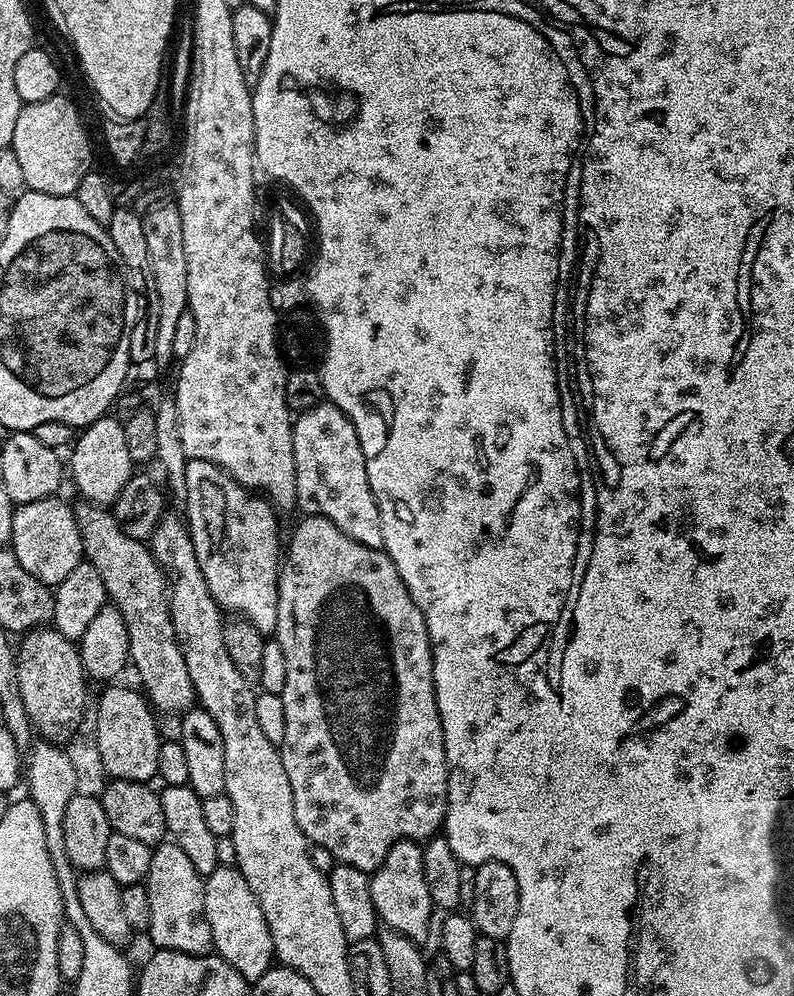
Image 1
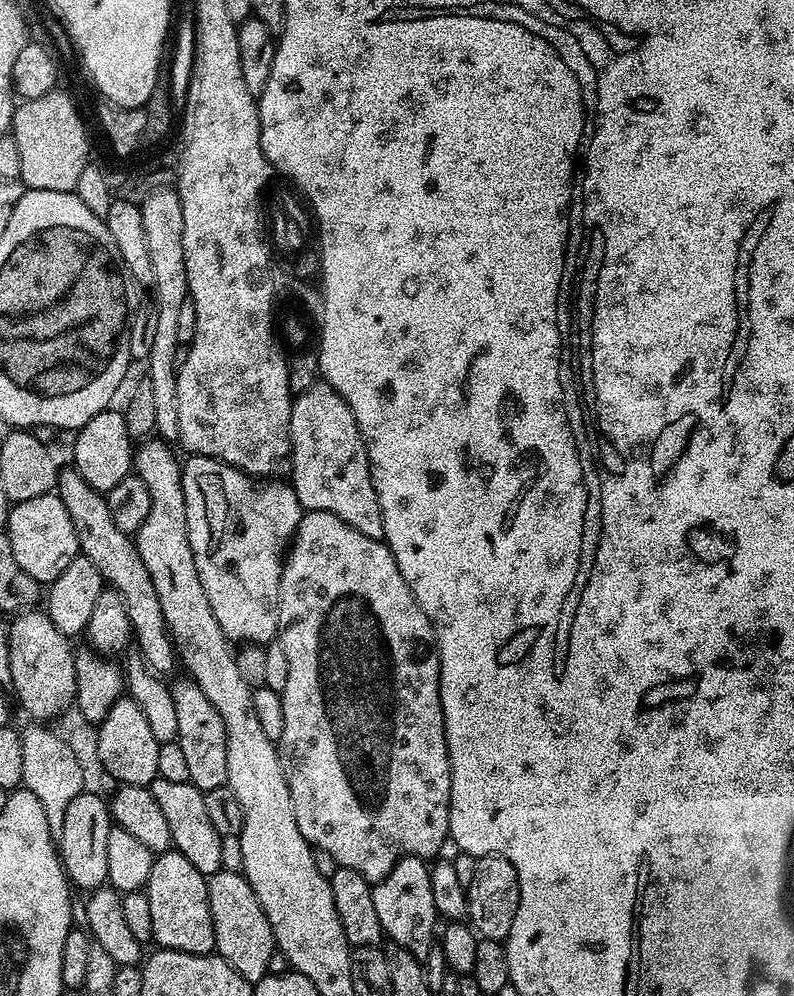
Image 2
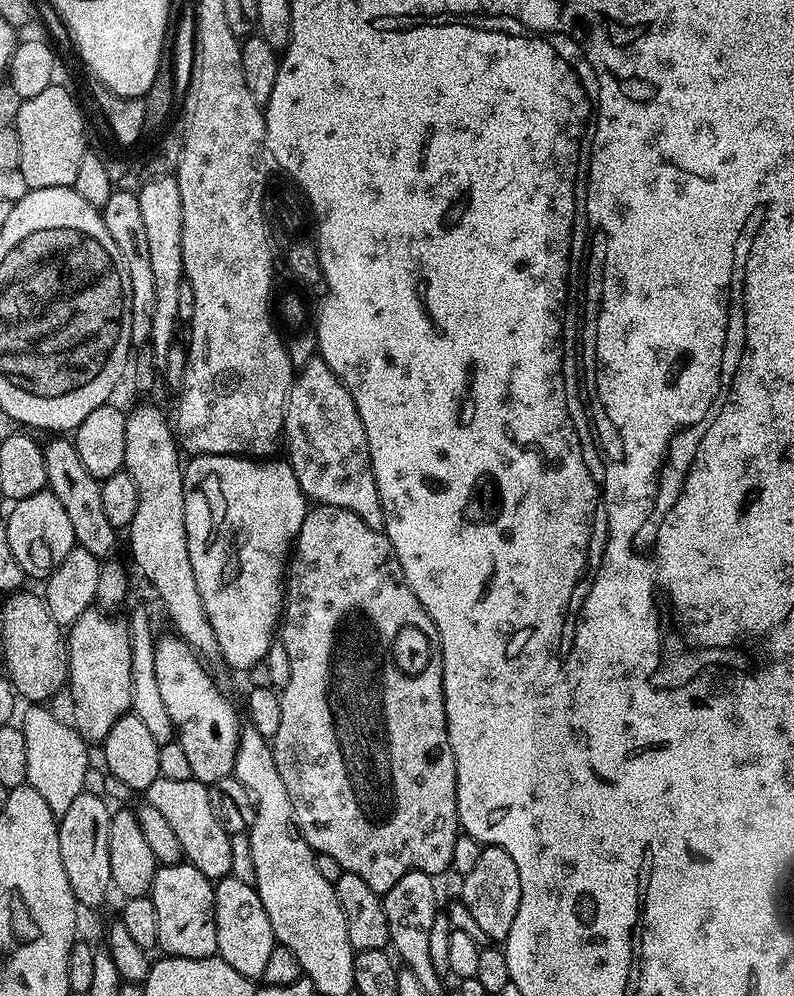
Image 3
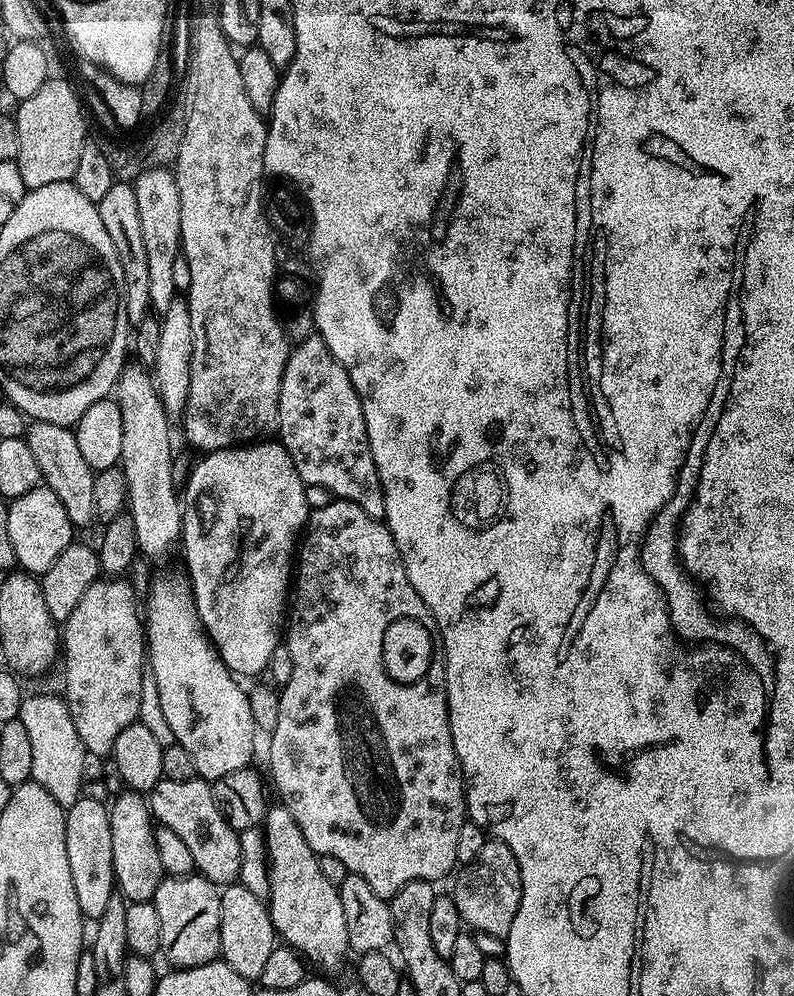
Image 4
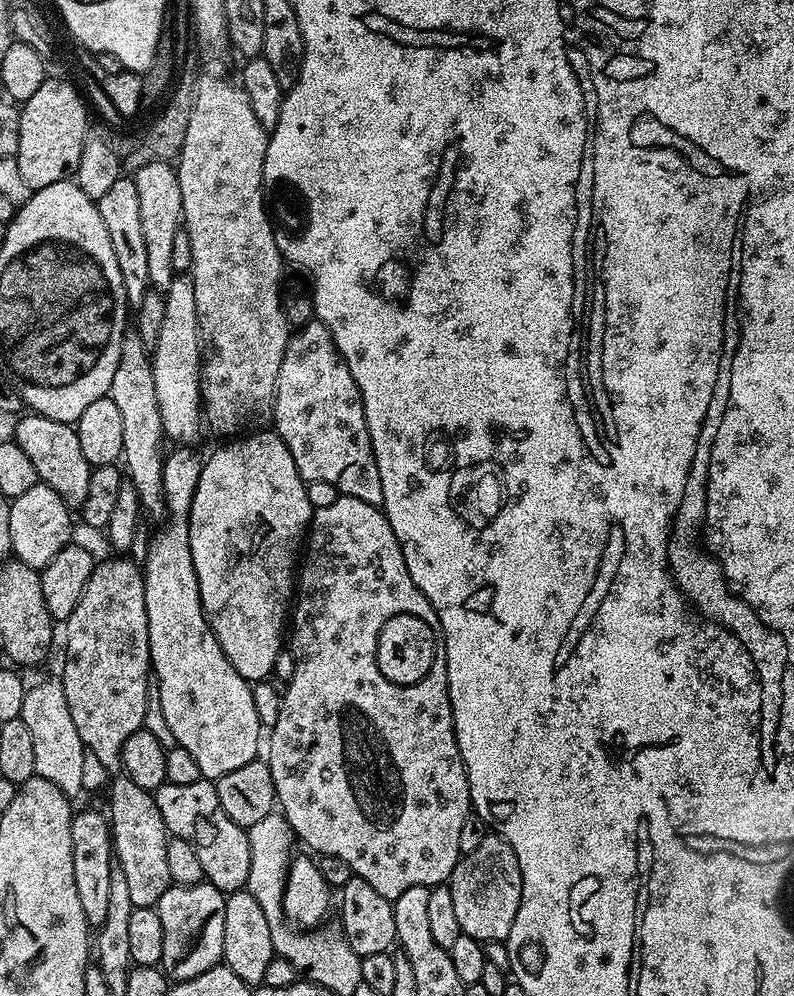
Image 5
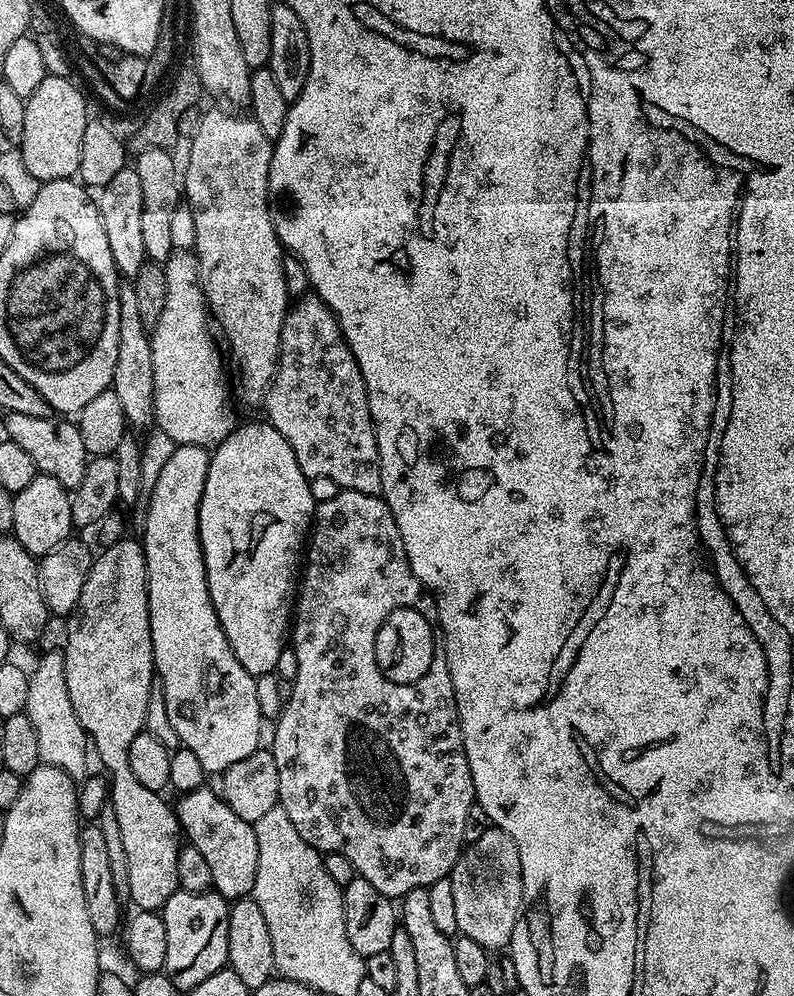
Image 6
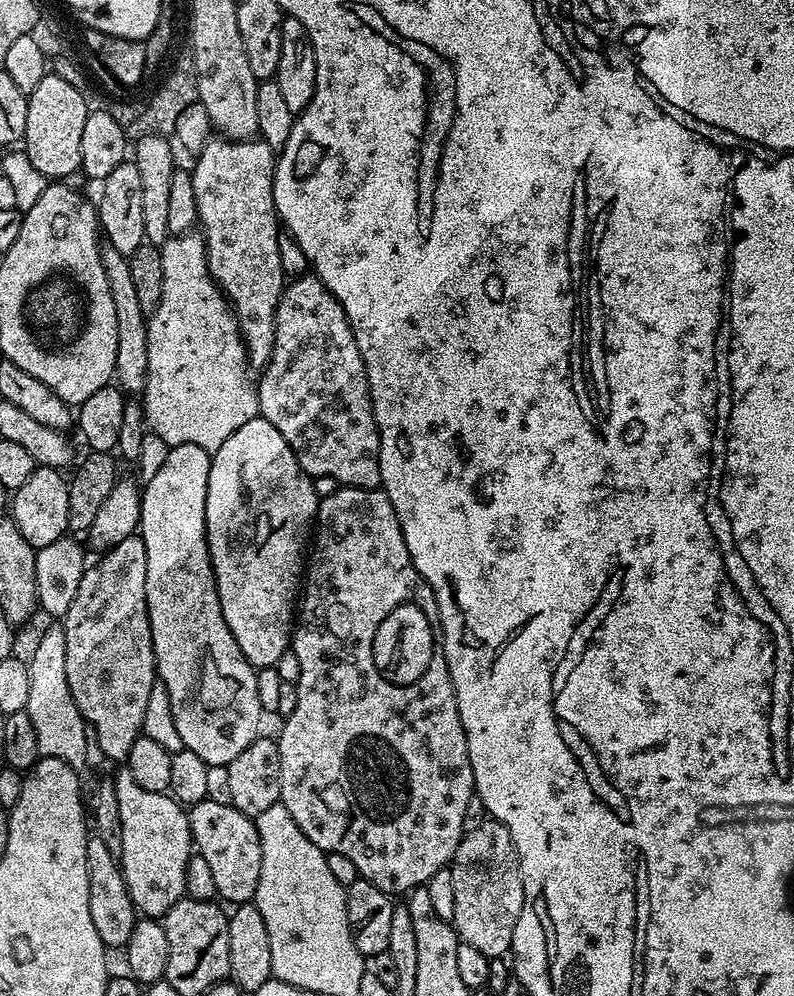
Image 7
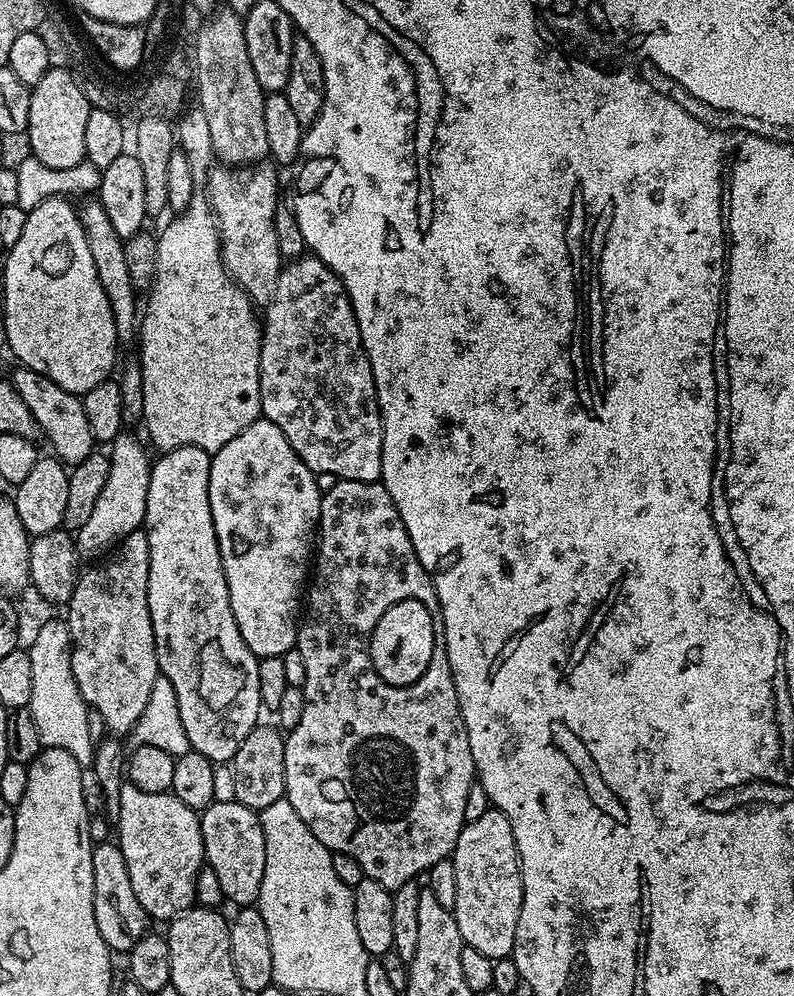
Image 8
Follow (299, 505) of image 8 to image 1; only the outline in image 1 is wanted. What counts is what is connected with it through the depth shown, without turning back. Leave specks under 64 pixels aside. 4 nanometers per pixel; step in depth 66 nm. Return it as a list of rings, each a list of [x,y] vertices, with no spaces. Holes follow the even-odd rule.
[[[209,467],[208,481],[205,484],[193,483],[188,490],[188,499],[186,507],[188,507],[188,516],[186,515],[186,523],[188,533],[192,536],[194,542],[194,554],[198,558],[198,566],[202,566],[202,578],[206,578],[206,586],[210,586],[210,594],[214,598],[214,602],[225,613],[231,614],[236,618],[248,620],[263,634],[275,633],[276,623],[278,622],[278,602],[280,601],[280,569],[282,567],[282,536],[280,540],[280,528],[276,525],[277,513],[274,511],[271,503],[263,495],[257,494],[249,489],[243,488],[239,482],[221,468]]]

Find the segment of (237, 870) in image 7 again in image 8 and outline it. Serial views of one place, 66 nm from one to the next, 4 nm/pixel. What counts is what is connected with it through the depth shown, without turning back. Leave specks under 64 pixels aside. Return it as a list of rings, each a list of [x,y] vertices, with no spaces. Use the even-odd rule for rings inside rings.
[[[234,798],[217,799],[199,813],[207,867],[214,870],[225,901],[235,906],[252,906],[260,899],[262,874],[266,874],[266,838],[255,808],[242,806]]]

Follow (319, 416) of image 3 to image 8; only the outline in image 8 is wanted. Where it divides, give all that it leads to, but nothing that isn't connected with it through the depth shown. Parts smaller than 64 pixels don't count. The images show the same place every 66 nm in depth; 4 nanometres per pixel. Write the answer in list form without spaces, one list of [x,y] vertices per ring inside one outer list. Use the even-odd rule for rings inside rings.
[[[303,254],[296,259],[289,259],[281,267],[278,282],[274,286],[274,294],[262,312],[262,335],[260,338],[260,410],[263,419],[274,422],[282,434],[286,434],[286,442],[294,446],[298,458],[321,477],[332,476],[336,480],[357,480],[358,482],[377,482],[382,470],[382,438],[384,423],[380,417],[380,407],[374,386],[374,374],[370,370],[370,358],[366,358],[364,347],[360,341],[358,322],[354,318],[354,310],[342,282],[321,260],[311,254]]]

